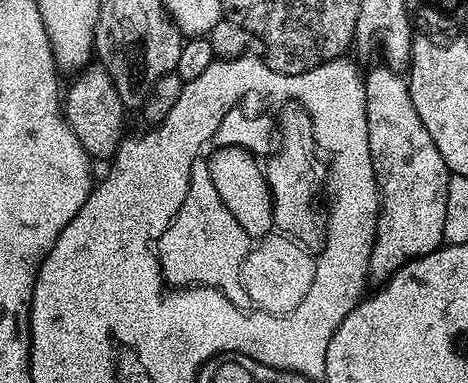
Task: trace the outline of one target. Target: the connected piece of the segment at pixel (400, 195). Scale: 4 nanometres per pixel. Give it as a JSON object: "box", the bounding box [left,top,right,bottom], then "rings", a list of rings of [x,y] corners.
{"box":[364,65,452,281],"rings":[[[389,65],[374,67],[365,72],[364,97],[366,98],[366,116],[368,117],[368,149],[372,153],[372,169],[378,182],[378,224],[376,241],[372,245],[369,278],[385,281],[395,275],[406,263],[437,251],[444,243],[444,217],[448,213],[448,181],[452,172],[446,168],[436,141],[428,137],[420,113],[412,105],[410,84],[402,79],[397,70]]]}

